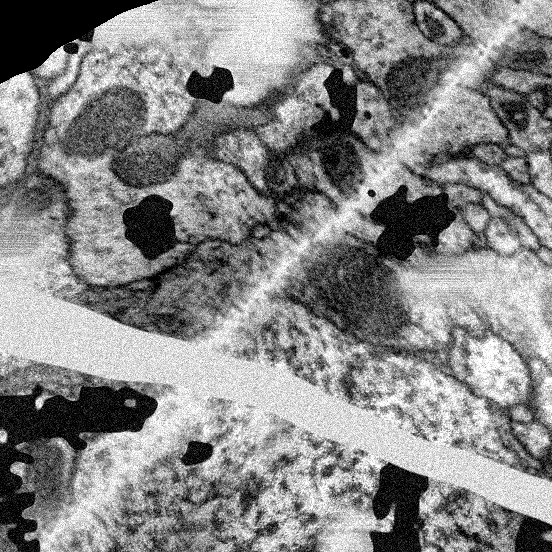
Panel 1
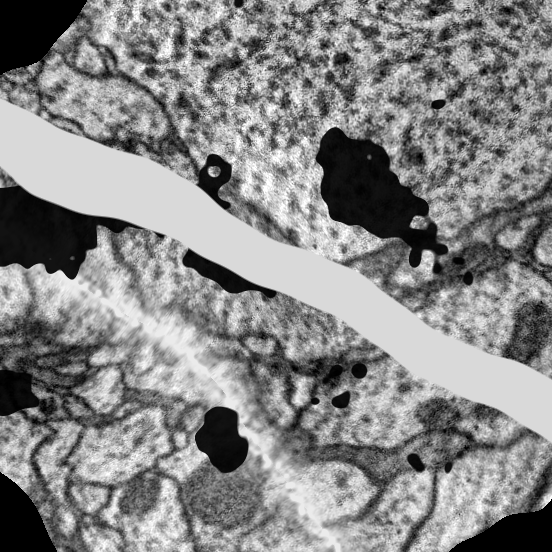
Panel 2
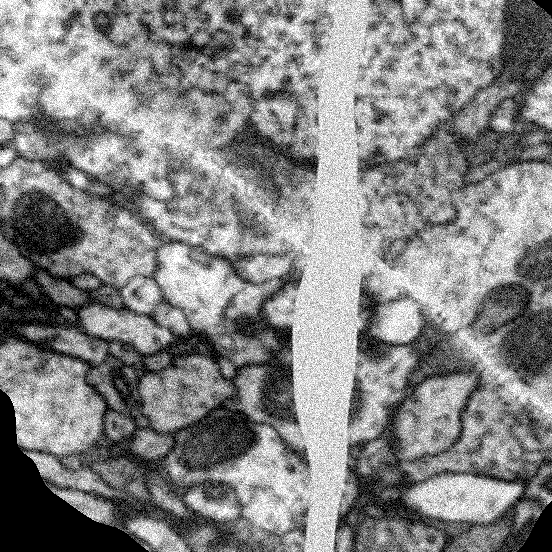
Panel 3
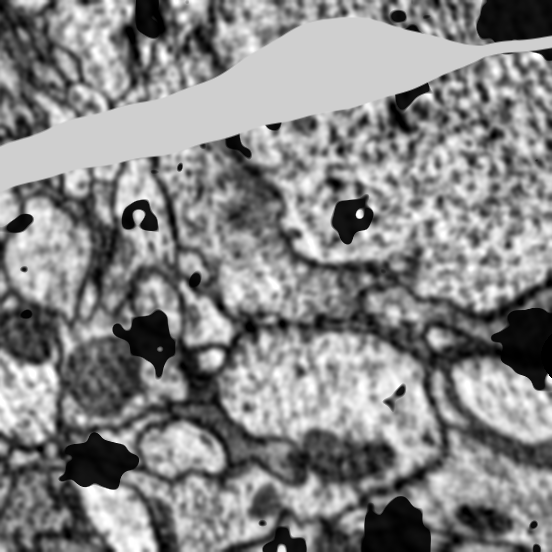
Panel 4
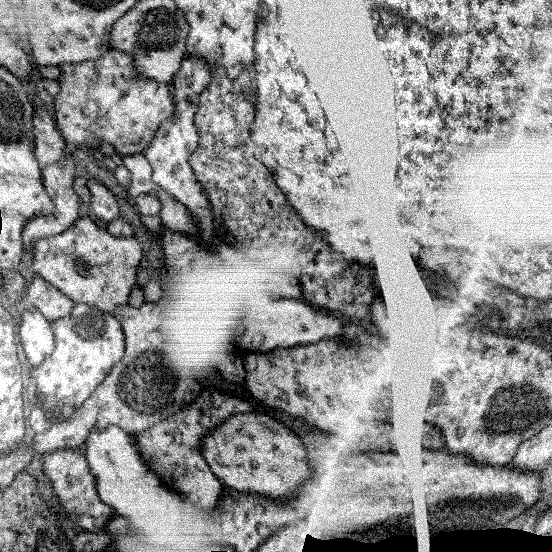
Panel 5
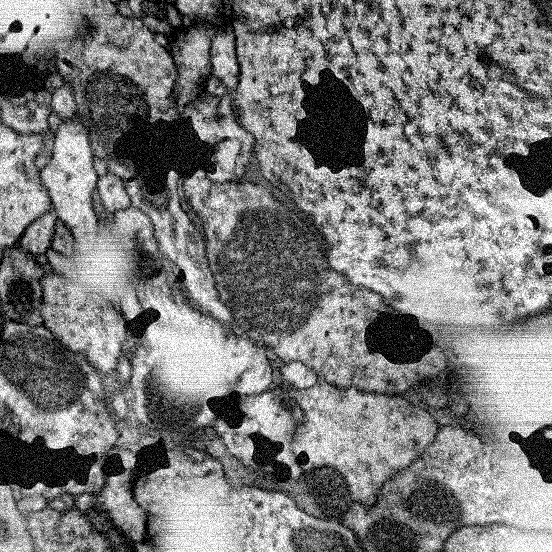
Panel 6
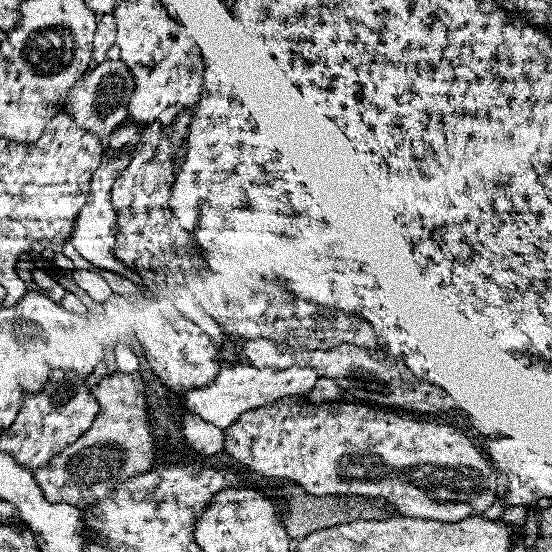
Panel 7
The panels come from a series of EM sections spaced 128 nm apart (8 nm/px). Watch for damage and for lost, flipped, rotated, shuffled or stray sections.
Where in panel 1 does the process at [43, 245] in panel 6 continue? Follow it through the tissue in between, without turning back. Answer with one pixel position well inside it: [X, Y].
[540, 165]

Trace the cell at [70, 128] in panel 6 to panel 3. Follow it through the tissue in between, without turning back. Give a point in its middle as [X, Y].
[140, 332]

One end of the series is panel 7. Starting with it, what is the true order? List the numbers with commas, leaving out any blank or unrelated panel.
7, 5, 2, 4, 3, 1, 6

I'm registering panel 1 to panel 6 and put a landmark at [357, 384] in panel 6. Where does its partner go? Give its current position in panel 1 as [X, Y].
[205, 253]

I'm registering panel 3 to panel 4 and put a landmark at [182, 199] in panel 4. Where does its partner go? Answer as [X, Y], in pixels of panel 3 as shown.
[223, 242]

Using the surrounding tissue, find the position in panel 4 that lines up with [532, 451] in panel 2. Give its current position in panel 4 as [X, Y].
[355, 532]

